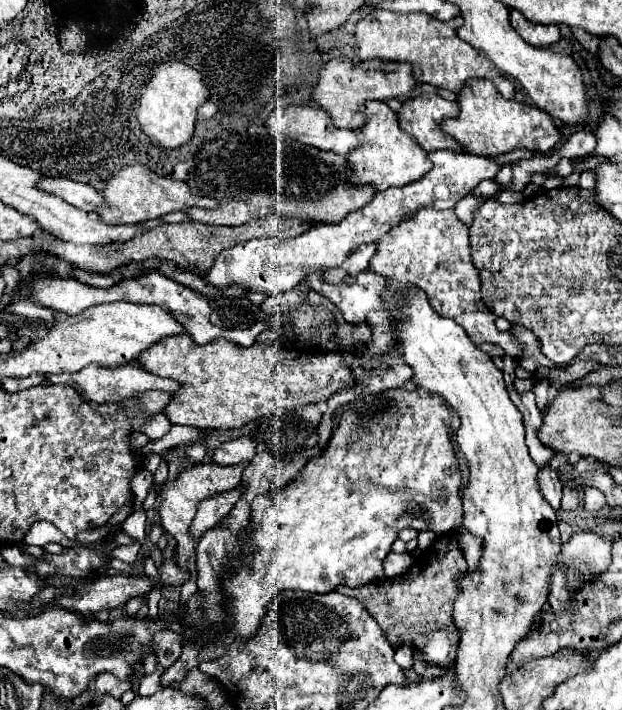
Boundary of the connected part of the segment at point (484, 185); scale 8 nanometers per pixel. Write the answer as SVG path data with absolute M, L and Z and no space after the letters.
M487 179L487 181L481 181L481 183L471 191L471 195L479 195L479 197L493 197L493 195L498 191L499 183L493 181L493 179Z

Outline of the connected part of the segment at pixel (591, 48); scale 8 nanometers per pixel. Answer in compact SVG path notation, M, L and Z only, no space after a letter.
M573 31L573 35L589 53L593 53L593 55L599 53L599 41L601 41L599 37L595 37L595 35L587 33L587 31Z

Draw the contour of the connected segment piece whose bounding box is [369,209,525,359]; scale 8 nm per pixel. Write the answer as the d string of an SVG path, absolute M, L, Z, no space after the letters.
M421 209L411 219L395 225L379 239L379 251L369 267L387 277L395 287L407 281L421 287L427 293L431 307L441 315L455 319L475 345L493 343L515 359L525 353L525 345L521 345L513 333L499 333L495 329L495 315L481 301L479 273L471 261L469 229L457 219L453 209Z

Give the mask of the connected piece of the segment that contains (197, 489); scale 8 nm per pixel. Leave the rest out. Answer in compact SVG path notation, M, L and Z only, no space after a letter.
M203 463L203 465L195 465L191 469L181 471L173 481L157 487L159 497L163 497L163 505L161 505L161 511L159 511L161 521L163 521L163 529L177 539L177 543L179 543L179 563L183 565L183 569L191 569L191 577L181 587L181 605L185 605L189 601L189 597L197 593L197 571L195 571L195 545L197 545L197 541L191 539L191 533L189 533L189 525L195 517L195 509L197 509L199 501L203 501L211 495L219 495L223 491L229 491L231 487L237 487L243 471L245 471L245 465L241 465L241 463L233 465L233 467L223 467L223 465L217 465L217 463Z

